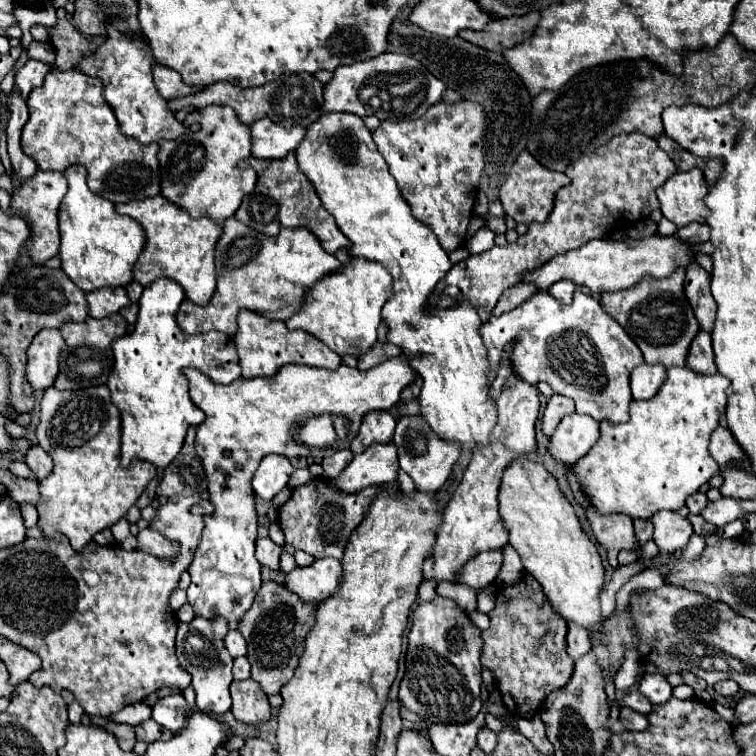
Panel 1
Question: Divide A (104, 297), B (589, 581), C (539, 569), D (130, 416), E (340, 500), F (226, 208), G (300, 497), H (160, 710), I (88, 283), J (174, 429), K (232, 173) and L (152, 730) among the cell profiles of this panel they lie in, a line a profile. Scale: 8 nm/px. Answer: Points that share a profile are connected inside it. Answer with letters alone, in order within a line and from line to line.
A
B C
D J
E G
F K
H
I
L

